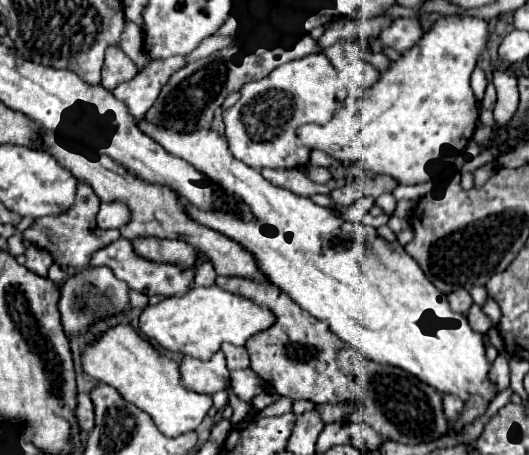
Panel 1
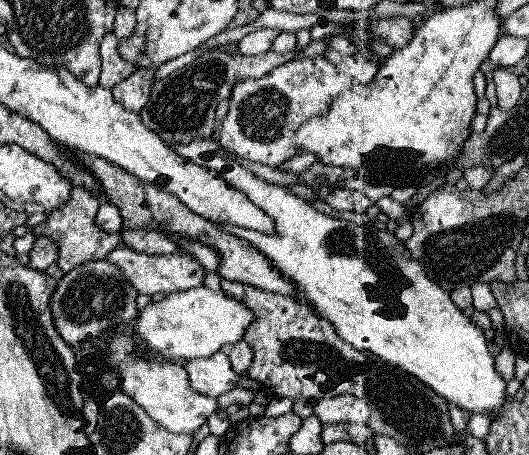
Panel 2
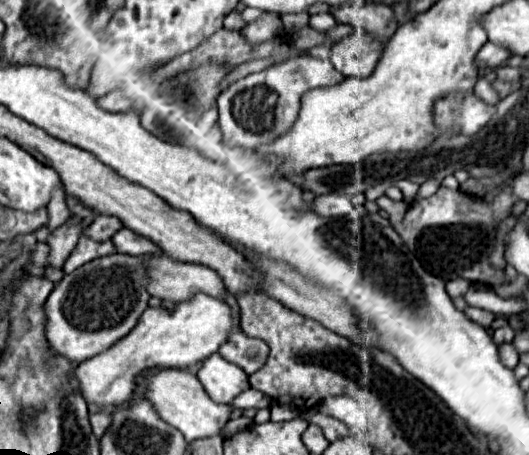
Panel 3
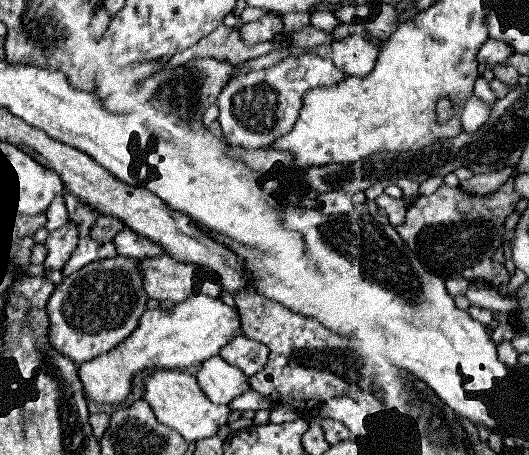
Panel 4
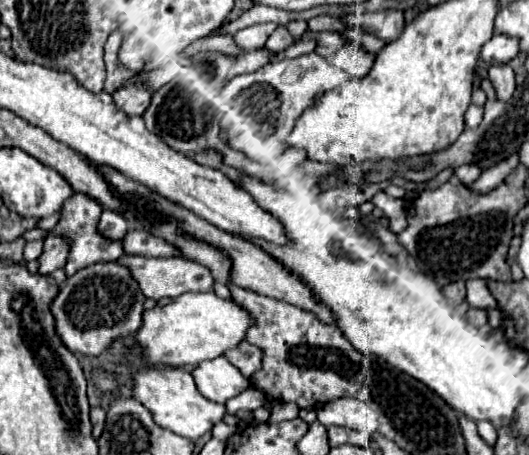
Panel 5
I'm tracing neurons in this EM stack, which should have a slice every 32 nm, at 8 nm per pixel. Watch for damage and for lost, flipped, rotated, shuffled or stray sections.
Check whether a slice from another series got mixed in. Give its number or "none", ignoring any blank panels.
none

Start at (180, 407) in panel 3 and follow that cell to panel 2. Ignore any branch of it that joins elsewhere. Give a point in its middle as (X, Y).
(162, 387)

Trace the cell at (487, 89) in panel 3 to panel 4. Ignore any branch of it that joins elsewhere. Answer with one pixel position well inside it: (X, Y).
(482, 88)

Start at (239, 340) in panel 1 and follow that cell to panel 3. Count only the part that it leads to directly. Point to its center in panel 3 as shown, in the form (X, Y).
(195, 330)

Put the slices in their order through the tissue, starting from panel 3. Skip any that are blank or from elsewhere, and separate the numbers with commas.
3, 4, 5, 2, 1

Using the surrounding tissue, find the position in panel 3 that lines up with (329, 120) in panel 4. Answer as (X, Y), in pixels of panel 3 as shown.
(329, 121)

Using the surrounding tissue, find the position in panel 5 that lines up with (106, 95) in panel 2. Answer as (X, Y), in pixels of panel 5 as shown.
(111, 100)

